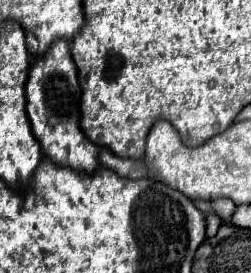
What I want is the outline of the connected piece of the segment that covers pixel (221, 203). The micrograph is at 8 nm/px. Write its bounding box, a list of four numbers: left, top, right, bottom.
[215,199,235,221]

